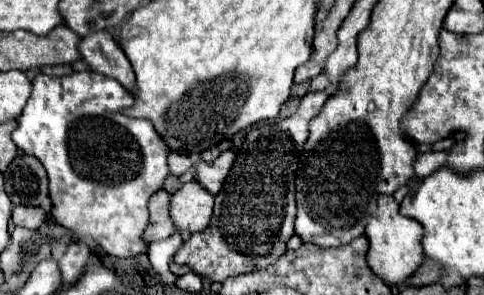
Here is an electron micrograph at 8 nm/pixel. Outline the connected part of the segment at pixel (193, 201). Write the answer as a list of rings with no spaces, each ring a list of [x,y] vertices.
[[[197,181],[185,183],[171,197],[171,217],[181,231],[205,231],[213,213],[213,195]]]

